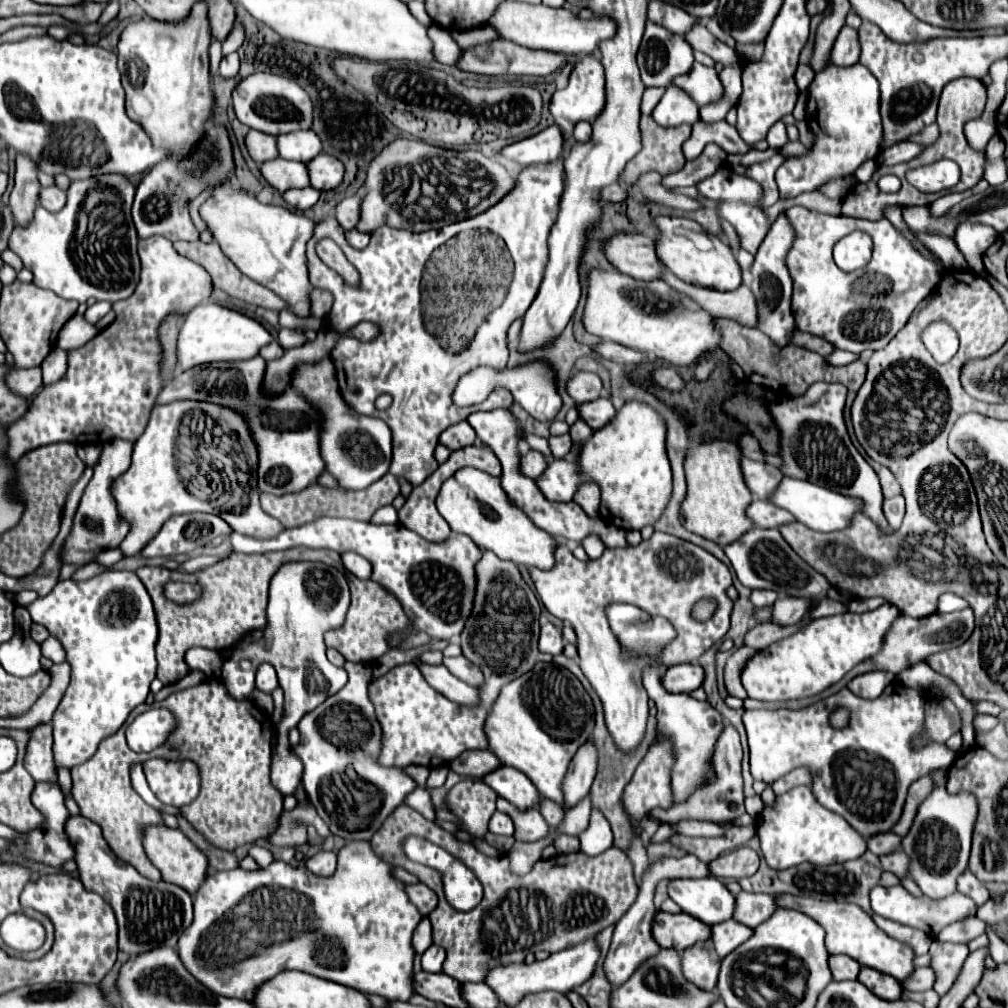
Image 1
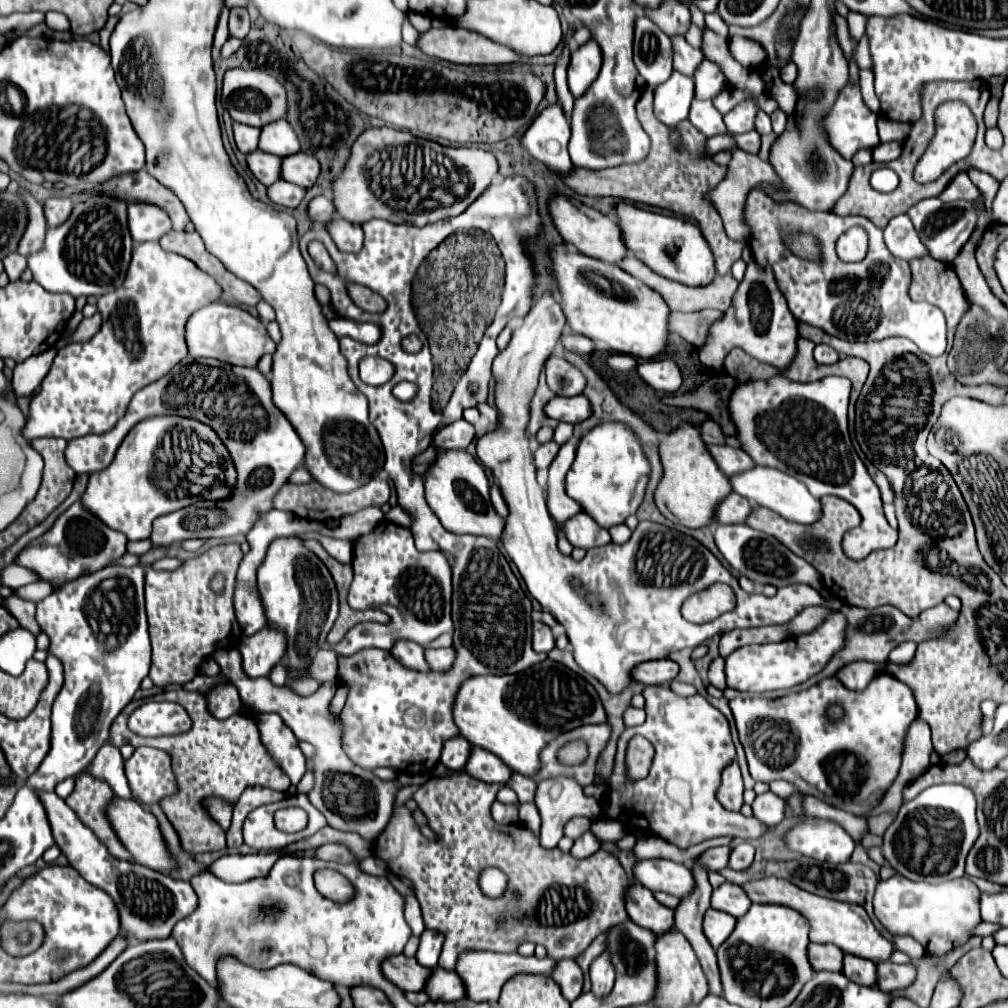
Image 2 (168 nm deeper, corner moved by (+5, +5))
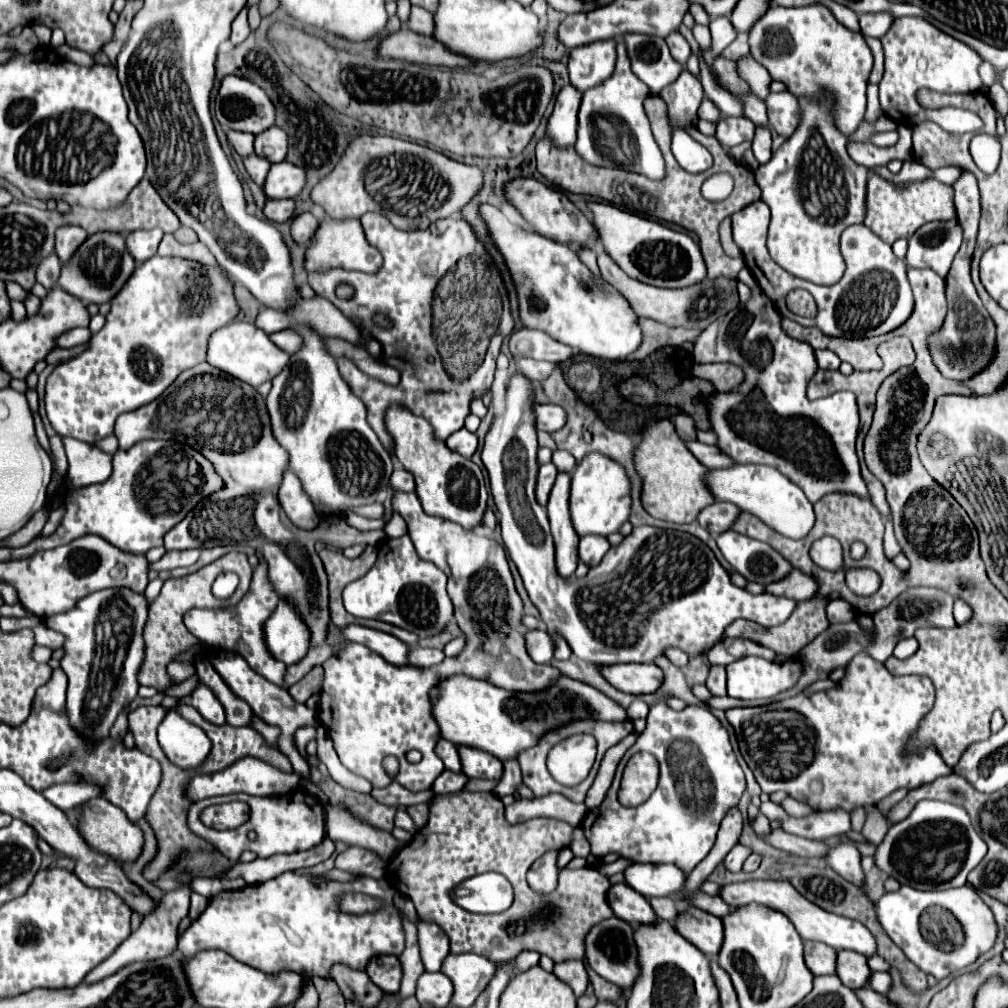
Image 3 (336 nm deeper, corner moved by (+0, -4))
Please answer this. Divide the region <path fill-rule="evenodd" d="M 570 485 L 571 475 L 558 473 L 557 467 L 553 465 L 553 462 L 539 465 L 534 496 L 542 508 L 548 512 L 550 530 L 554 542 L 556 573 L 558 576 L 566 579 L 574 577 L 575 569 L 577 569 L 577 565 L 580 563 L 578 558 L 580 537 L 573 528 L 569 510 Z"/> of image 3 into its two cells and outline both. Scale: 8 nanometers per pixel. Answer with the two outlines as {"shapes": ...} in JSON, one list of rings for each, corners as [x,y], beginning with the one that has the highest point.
{"shapes":[[[[553,462],[539,465],[537,472],[534,496],[537,502],[546,509],[550,492],[553,489],[558,470]]],[[[558,473],[546,507],[554,542],[556,573],[566,579],[574,577],[580,563],[580,537],[573,528],[569,510],[570,485],[571,475]]]]}

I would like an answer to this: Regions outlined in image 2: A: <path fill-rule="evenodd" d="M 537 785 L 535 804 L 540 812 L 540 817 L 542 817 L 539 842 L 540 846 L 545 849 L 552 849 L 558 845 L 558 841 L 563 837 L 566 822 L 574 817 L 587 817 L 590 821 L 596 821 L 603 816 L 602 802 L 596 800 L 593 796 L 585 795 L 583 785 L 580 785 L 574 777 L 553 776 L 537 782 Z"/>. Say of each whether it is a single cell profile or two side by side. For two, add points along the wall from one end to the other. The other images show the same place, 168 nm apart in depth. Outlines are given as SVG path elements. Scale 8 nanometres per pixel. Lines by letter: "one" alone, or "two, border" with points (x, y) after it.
A: one

